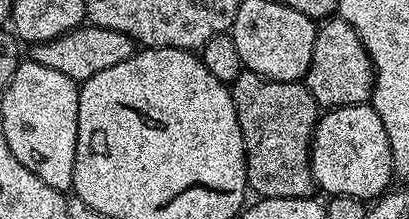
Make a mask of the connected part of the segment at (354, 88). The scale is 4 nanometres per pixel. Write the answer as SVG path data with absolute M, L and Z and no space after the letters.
M326 18L317 25L316 42L312 46L312 62L304 77L306 89L323 109L365 104L374 94L374 63L364 42L341 18Z

